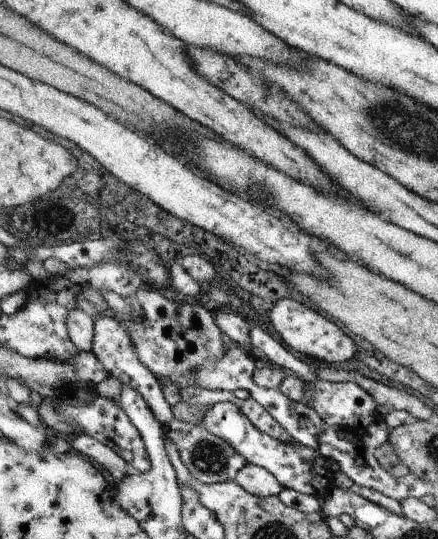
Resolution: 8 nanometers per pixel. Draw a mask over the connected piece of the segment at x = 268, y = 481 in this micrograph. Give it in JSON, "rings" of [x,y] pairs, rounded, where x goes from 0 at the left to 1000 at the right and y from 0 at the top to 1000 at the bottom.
{"rings":[[[562,859],[562,865],[543,876],[537,887],[539,898],[562,907],[562,913],[580,920],[614,922],[635,920],[644,913],[644,900],[605,868]]]}

